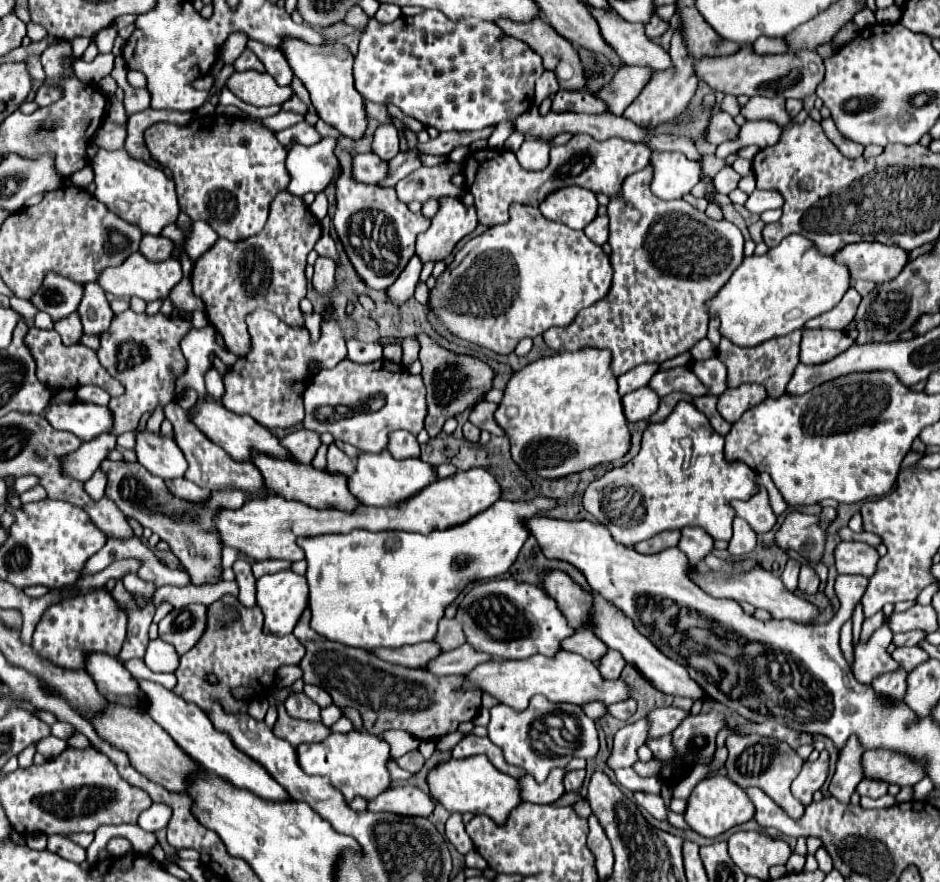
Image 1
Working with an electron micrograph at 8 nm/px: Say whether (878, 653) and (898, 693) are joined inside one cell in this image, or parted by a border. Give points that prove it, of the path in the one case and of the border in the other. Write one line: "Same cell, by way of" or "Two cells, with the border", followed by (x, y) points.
Two cells, with the border (871, 684), (871, 682), (876, 677), (878, 677), (879, 674), (894, 672), (901, 666)

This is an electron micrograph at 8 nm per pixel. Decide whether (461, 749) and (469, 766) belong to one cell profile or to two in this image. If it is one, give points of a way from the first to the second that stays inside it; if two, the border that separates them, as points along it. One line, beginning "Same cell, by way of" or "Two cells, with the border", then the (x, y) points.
Two cells, with the border (452, 757), (463, 759), (472, 755), (484, 754), (498, 771), (517, 778)

